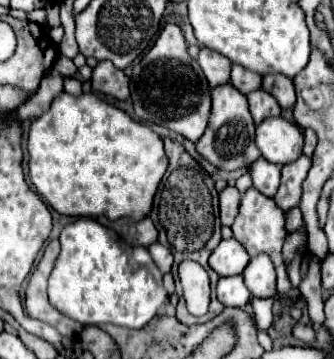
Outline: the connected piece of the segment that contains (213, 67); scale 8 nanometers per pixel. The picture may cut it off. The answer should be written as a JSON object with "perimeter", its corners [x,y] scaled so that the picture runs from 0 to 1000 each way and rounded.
{"perimeter":[[[605,131],[599,153],[593,153],[593,175],[599,175],[629,242],[647,242],[647,237],[665,237],[665,231],[689,226],[695,175],[689,175],[689,164],[677,164],[653,142]]]}

